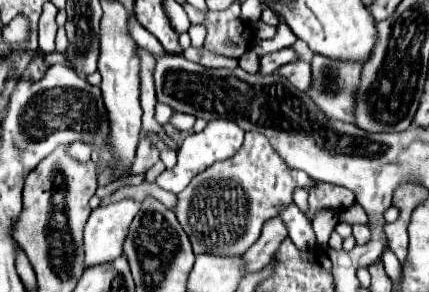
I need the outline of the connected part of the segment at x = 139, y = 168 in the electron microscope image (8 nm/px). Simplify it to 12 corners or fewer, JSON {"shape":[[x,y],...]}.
{"shape":[[140,140],[130,174],[144,174],[158,162],[158,150]]}

